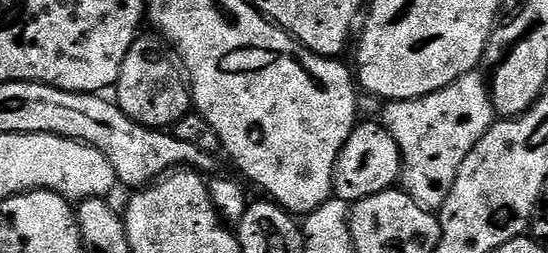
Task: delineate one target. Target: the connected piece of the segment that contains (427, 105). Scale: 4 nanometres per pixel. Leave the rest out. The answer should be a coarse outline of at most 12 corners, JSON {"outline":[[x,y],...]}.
{"outline":[[482,73],[383,105],[403,191],[443,206],[494,123]]}

